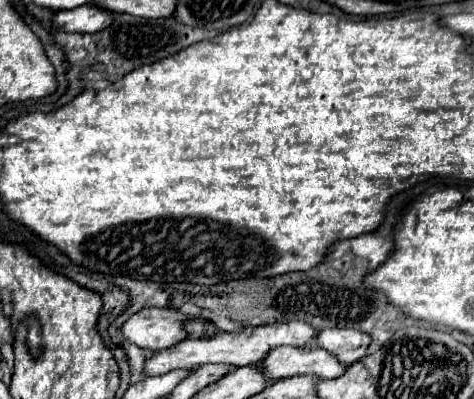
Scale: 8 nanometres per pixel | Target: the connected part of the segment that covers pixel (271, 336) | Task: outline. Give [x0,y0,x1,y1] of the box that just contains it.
[145,320,317,376]

